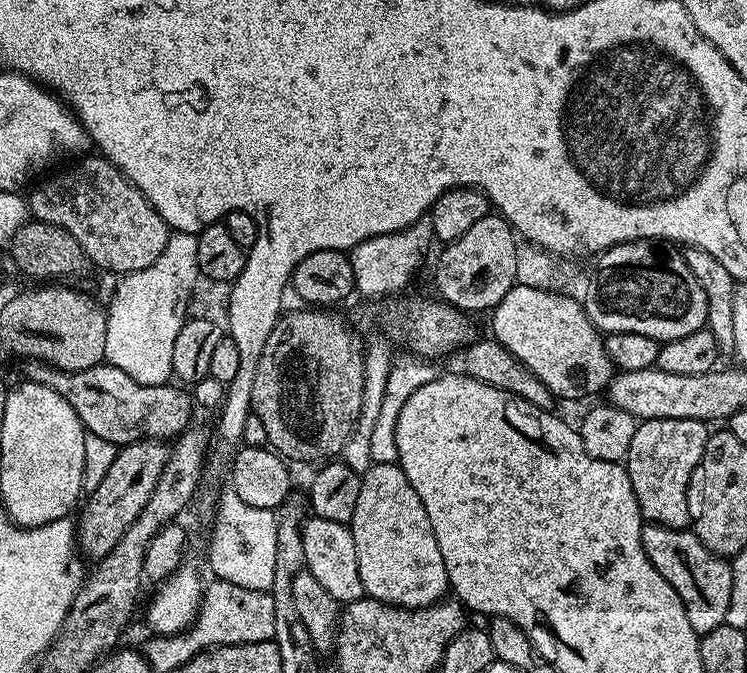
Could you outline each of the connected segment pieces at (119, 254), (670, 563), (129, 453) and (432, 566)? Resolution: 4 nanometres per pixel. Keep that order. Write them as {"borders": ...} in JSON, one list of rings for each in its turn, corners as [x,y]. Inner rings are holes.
{"borders":[[[[85,155],[76,162],[81,164],[65,172],[53,171],[44,178],[49,180],[41,179],[41,184],[32,193],[27,193],[29,213],[37,221],[64,227],[78,240],[96,268],[123,274],[154,266],[158,254],[166,250],[170,235],[167,222],[110,161],[92,155]]],[[[648,522],[641,527],[640,537],[642,550],[646,550],[646,558],[650,558],[654,570],[658,570],[658,574],[662,574],[662,578],[674,586],[678,598],[682,598],[686,606],[686,618],[690,618],[690,626],[694,626],[696,633],[703,634],[723,624],[730,606],[731,563],[702,546],[691,530]]],[[[145,439],[137,444],[125,444],[117,451],[106,478],[102,478],[102,482],[91,489],[89,496],[92,497],[83,501],[84,513],[78,519],[78,548],[89,561],[99,562],[106,554],[110,554],[126,530],[134,526],[138,514],[146,510],[146,502],[150,502],[150,494],[154,494],[154,486],[158,486],[158,478],[166,466],[169,451],[167,443]]],[[[399,463],[373,464],[370,471],[361,475],[358,502],[350,527],[354,550],[358,550],[358,574],[362,578],[365,597],[392,604],[395,608],[428,608],[445,599],[444,591],[447,593],[450,585],[446,562],[442,562],[442,550],[438,550],[438,538],[434,538],[422,498],[414,494],[414,486],[410,486]]]]}

